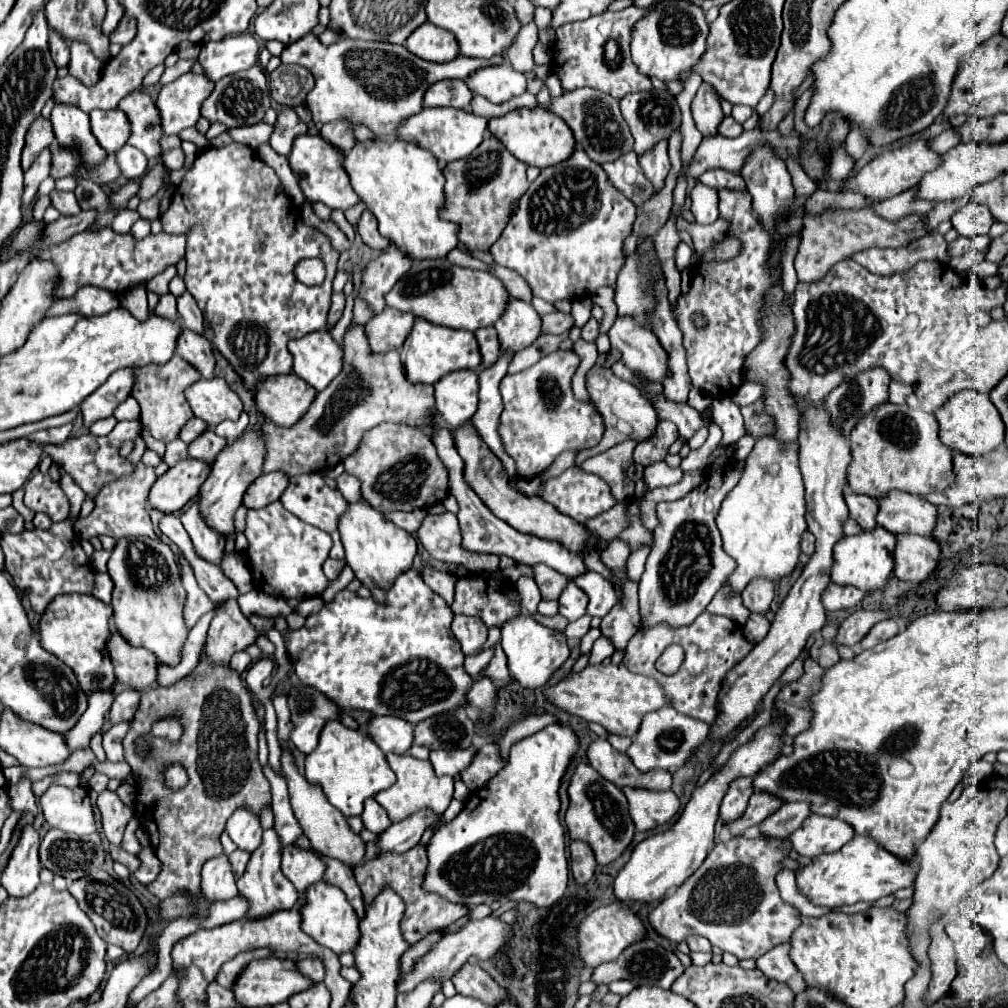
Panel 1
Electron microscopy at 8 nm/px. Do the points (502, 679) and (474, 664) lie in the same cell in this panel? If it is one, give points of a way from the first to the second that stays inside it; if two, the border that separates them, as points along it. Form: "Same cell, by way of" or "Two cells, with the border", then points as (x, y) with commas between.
Two cells, with the border (479, 675), (481, 671), (490, 663), (490, 660), (492, 660), (495, 648), (497, 646)

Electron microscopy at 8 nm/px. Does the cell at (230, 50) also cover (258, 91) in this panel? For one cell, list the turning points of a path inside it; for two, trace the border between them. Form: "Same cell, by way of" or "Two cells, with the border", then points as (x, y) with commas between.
Two cells, with the border (215, 83), (219, 82), (222, 78), (225, 78), (230, 74), (242, 73), (244, 70), (249, 70), (252, 66), (255, 66), (258, 63)

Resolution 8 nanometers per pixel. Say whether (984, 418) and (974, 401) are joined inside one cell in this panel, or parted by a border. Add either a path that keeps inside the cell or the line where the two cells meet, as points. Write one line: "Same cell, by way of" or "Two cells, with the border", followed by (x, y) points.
Same cell, by way of (980, 409)

